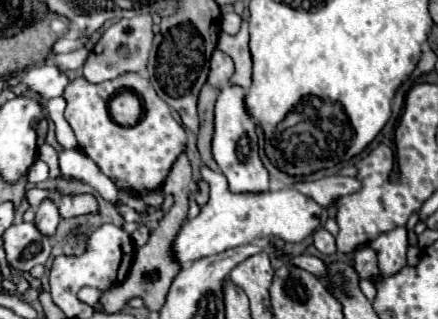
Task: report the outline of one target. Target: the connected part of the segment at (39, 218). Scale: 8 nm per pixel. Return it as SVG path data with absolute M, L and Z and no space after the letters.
M43 199L41 205L37 207L37 215L35 215L35 225L39 227L39 231L43 231L45 235L55 235L59 223L59 209L51 199Z

